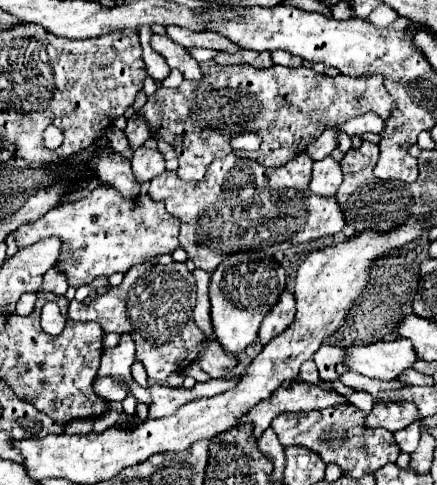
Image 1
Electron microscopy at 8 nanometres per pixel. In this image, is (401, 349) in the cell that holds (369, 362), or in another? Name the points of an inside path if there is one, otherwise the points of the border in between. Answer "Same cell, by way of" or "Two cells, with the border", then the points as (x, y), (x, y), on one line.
Same cell, by way of (386, 360)

